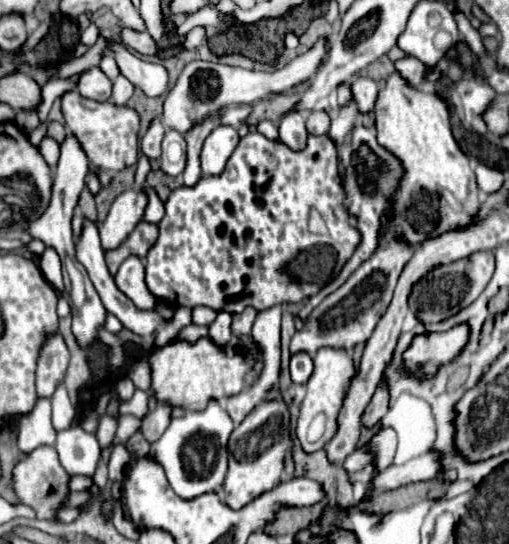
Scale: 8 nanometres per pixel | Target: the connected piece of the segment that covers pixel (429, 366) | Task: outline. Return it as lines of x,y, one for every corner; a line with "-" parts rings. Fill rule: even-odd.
459,322
447,332
417,334
403,352
401,370
411,378
431,378
443,366
461,356
469,340
469,324

